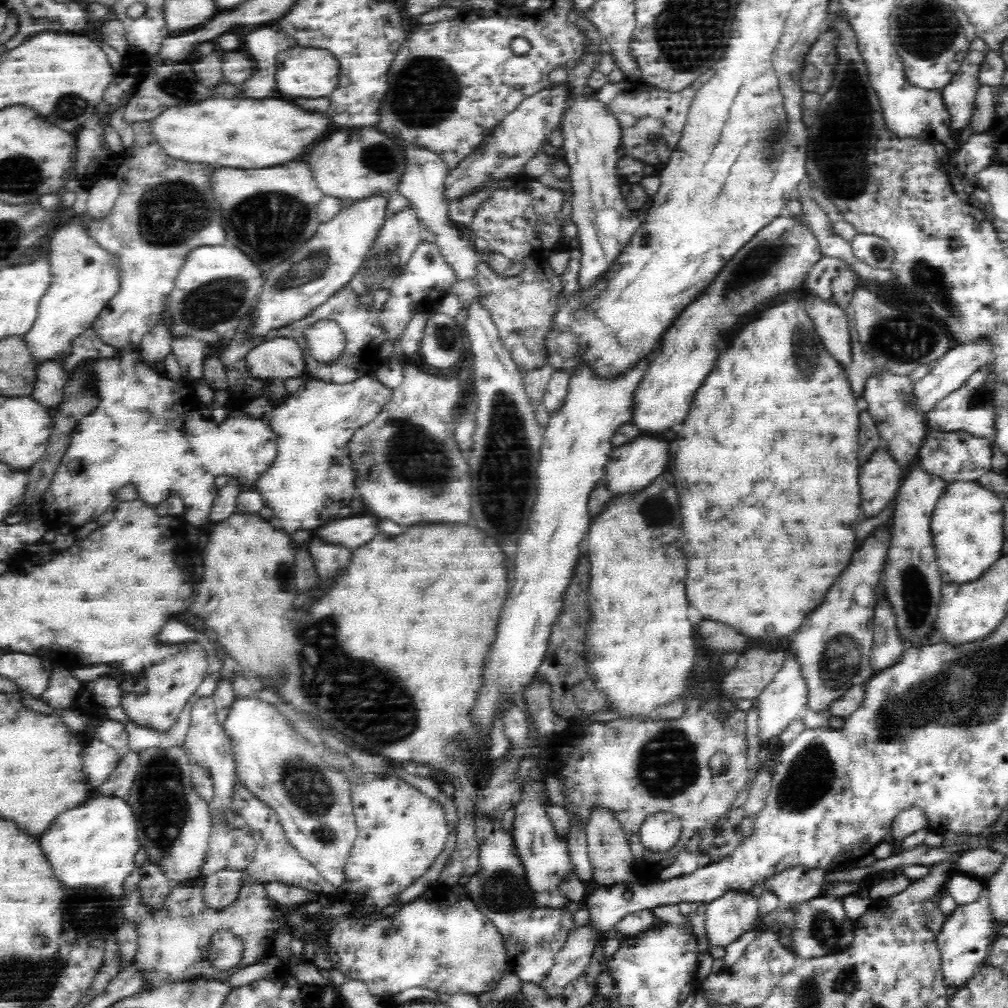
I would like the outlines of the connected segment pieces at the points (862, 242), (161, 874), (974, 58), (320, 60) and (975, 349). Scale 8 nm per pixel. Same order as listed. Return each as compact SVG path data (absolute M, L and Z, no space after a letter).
M857 233L850 244L856 257L874 268L890 269L895 262L894 249L880 235Z
M150 859L140 867L140 876L140 897L156 910L165 901L165 896L171 889L166 869Z
M976 37L970 44L958 74L950 80L942 92L944 109L949 116L948 130L950 135L958 136L966 128L969 116L974 110L974 96L980 88L980 63L988 50L984 39Z
M294 45L276 55L276 90L288 98L322 98L336 88L336 59L318 48Z
M983 340L976 344L968 344L968 346L954 346L948 349L946 355L937 360L927 375L915 381L913 394L913 408L920 414L930 412L940 400L946 398L948 394L958 390L964 386L964 382L968 380L971 374L974 374L981 367L988 364L990 358L989 344L985 344Z

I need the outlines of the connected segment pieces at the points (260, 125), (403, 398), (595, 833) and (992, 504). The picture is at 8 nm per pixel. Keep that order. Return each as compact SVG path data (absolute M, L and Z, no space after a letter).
M212 96L212 98L200 100L200 102L196 102L196 104L176 104L176 106L170 106L170 108L166 108L166 110L162 110L156 118L152 118L148 121L150 135L152 135L152 139L154 139L156 145L162 149L165 156L170 156L170 158L186 162L212 164L212 166L276 166L276 164L282 164L282 162L286 162L286 160L294 160L296 156L304 154L304 150L306 150L312 142L316 142L316 138L320 138L320 134L326 134L326 130L328 130L328 118L326 118L326 116L314 114L314 112L304 112L304 110L300 110L298 106L288 104L288 102L282 102L282 100L276 100L276 98L252 100L252 98Z
M404 362L404 380L402 380L402 384L392 389L392 396L390 402L384 406L384 408L376 415L375 419L372 419L370 422L367 422L364 426L361 426L356 432L352 435L352 438L348 441L349 455L352 461L352 468L355 472L355 485L356 485L356 495L359 495L362 498L362 502L364 502L365 508L368 508L372 514L376 514L374 518L392 518L394 522L398 522L398 524L402 524L402 526L410 526L412 522L468 522L468 518L470 518L470 476L468 476L468 464L466 464L466 460L464 460L464 456L460 454L460 449L458 448L457 442L453 437L453 418L452 414L454 414L454 408L458 406L458 402L460 400L460 394L465 394L466 392L460 392L460 382L458 380L444 380L444 378L440 378L440 380L436 380L434 376L428 376L428 374L424 374L424 372L420 372L420 370L416 370L416 368L412 368L409 363Z
M596 808L590 814L590 820L586 824L587 853L592 867L592 878L598 886L610 888L614 884L624 882L639 882L645 878L634 871L636 861L631 853L628 841L624 837L620 823L605 808Z
M956 479L947 482L937 498L930 526L941 580L966 584L974 582L1001 558L1002 502L978 481Z

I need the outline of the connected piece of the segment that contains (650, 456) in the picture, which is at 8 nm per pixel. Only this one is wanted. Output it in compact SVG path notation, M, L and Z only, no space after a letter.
M636 438L630 444L612 449L608 464L605 466L605 488L613 499L628 496L628 494L636 494L642 492L644 488L648 488L660 474L666 472L666 468L668 468L668 446L666 446L666 442L662 442L660 438L658 440Z

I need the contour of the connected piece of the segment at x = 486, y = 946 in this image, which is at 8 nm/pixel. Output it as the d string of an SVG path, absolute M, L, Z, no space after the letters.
M432 885L419 897L383 919L366 922L366 918L348 916L335 921L326 939L333 967L348 978L362 980L370 993L386 1004L390 996L414 987L451 995L478 996L495 988L506 972L512 972L507 962L505 940L498 927L464 892L449 885Z

